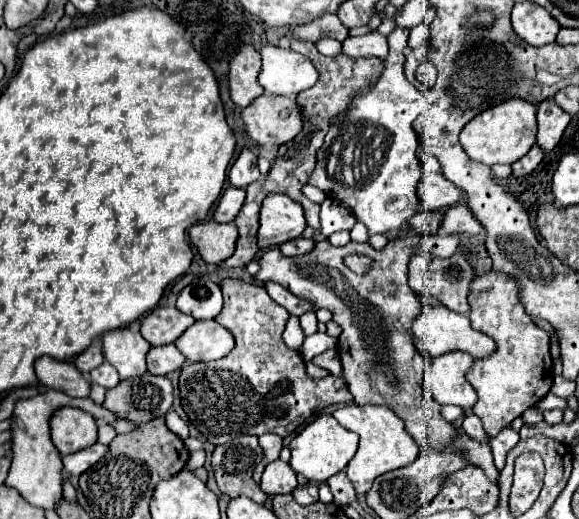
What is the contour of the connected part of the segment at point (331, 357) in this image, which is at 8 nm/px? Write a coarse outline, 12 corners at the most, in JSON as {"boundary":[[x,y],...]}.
{"boundary":[[325,351],[311,359],[315,365],[341,377],[337,351]]}

